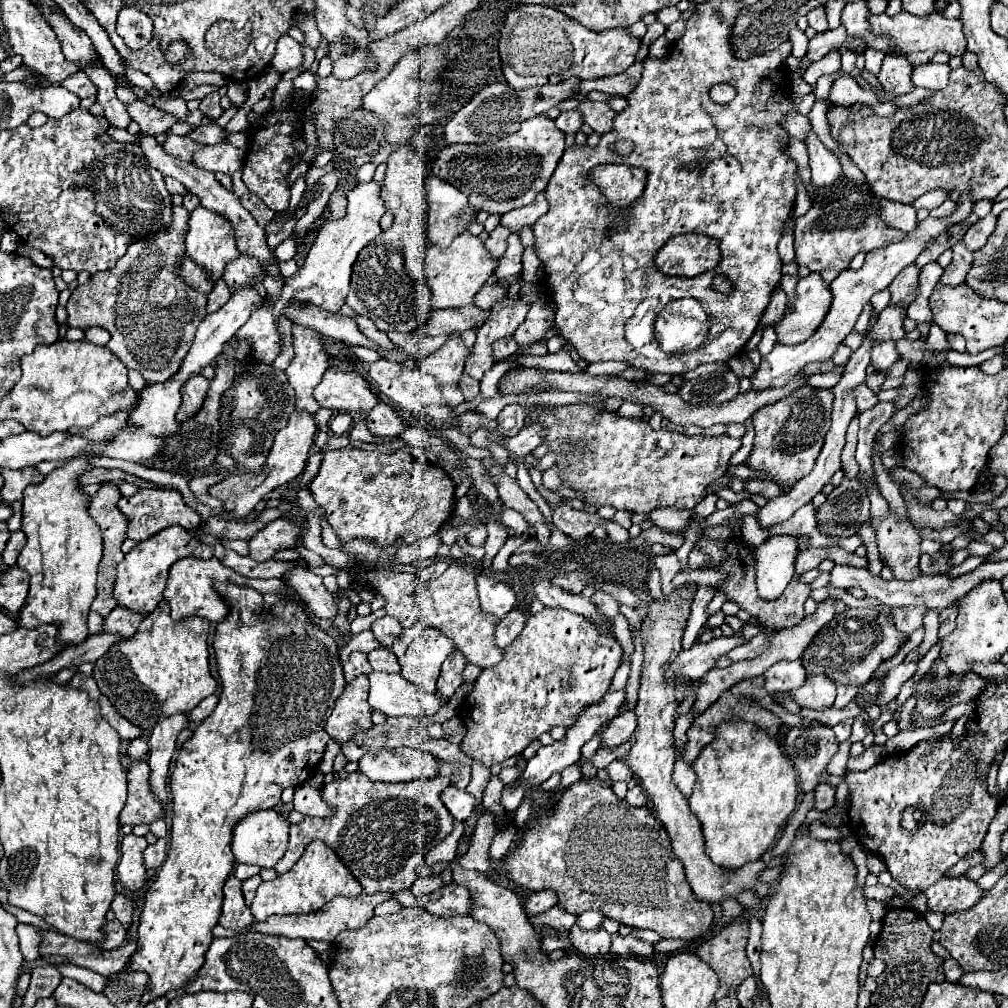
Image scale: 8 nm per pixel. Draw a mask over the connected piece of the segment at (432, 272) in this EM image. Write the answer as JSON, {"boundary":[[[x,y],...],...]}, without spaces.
{"boundary":[[[469,232],[459,234],[449,248],[427,244],[425,272],[427,272],[429,286],[433,290],[431,306],[433,308],[461,308],[461,306],[473,304],[475,294],[483,288],[483,284],[489,282],[497,264],[499,260],[493,258],[483,246],[483,242]]]}

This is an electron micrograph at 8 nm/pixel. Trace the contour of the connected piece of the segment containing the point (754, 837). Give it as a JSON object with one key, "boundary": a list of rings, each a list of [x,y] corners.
{"boundary":[[[727,720],[721,722],[715,732],[715,740],[709,742],[701,750],[699,758],[691,764],[697,780],[689,798],[689,808],[701,822],[707,856],[723,868],[741,868],[743,864],[763,856],[795,810],[799,794],[797,774],[791,766],[791,760],[783,754],[779,740],[765,730],[759,730],[759,726],[745,720]]]}

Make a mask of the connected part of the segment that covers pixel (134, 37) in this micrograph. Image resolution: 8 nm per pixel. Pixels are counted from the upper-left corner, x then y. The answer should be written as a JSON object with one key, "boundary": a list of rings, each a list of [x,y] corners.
{"boundary":[[[123,6],[117,16],[117,34],[131,50],[141,50],[153,38],[153,22],[143,10]]]}

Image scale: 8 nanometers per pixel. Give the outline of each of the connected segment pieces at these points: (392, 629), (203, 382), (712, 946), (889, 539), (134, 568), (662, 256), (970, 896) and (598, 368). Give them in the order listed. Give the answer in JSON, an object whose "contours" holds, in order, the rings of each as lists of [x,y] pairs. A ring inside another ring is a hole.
{"contours":[[[[383,616],[383,618],[379,618],[379,620],[375,620],[373,624],[371,624],[371,632],[375,634],[375,638],[379,640],[379,642],[383,642],[385,646],[391,646],[393,644],[393,640],[401,634],[401,624],[395,620],[395,618],[391,618],[391,616]]],[[[193,374],[183,384],[183,402],[181,402],[181,408],[177,412],[179,422],[185,422],[203,406],[203,400],[207,396],[207,388],[209,388],[209,380],[201,374]]],[[[739,916],[721,934],[705,940],[699,946],[697,954],[705,962],[711,960],[711,968],[719,976],[719,990],[715,992],[715,1000],[729,996],[731,990],[735,990],[747,976],[754,974],[749,958],[745,954],[747,936],[749,936],[747,918]]],[[[891,512],[889,518],[879,520],[873,518],[873,526],[877,532],[879,554],[883,556],[885,564],[891,568],[893,578],[897,580],[915,580],[921,576],[919,570],[919,534],[909,524],[909,520],[895,520]]],[[[167,526],[159,534],[139,542],[117,566],[117,582],[115,582],[115,600],[131,608],[135,612],[149,614],[157,608],[157,604],[163,600],[163,590],[167,586],[167,572],[171,564],[183,556],[197,556],[197,558],[211,558],[213,548],[199,542],[197,538],[191,536],[189,530],[183,530],[181,526]]],[[[703,234],[673,236],[659,252],[657,266],[667,276],[697,276],[719,262],[719,244]]],[[[965,876],[943,878],[937,884],[929,886],[923,894],[927,896],[929,908],[933,912],[941,912],[941,914],[969,910],[985,896],[985,892],[979,890],[977,882],[969,880]]],[[[606,361],[606,362],[592,363],[588,365],[586,371],[591,376],[600,376],[600,375],[616,374],[620,371],[626,370],[628,367],[629,364],[626,362]]]]}

